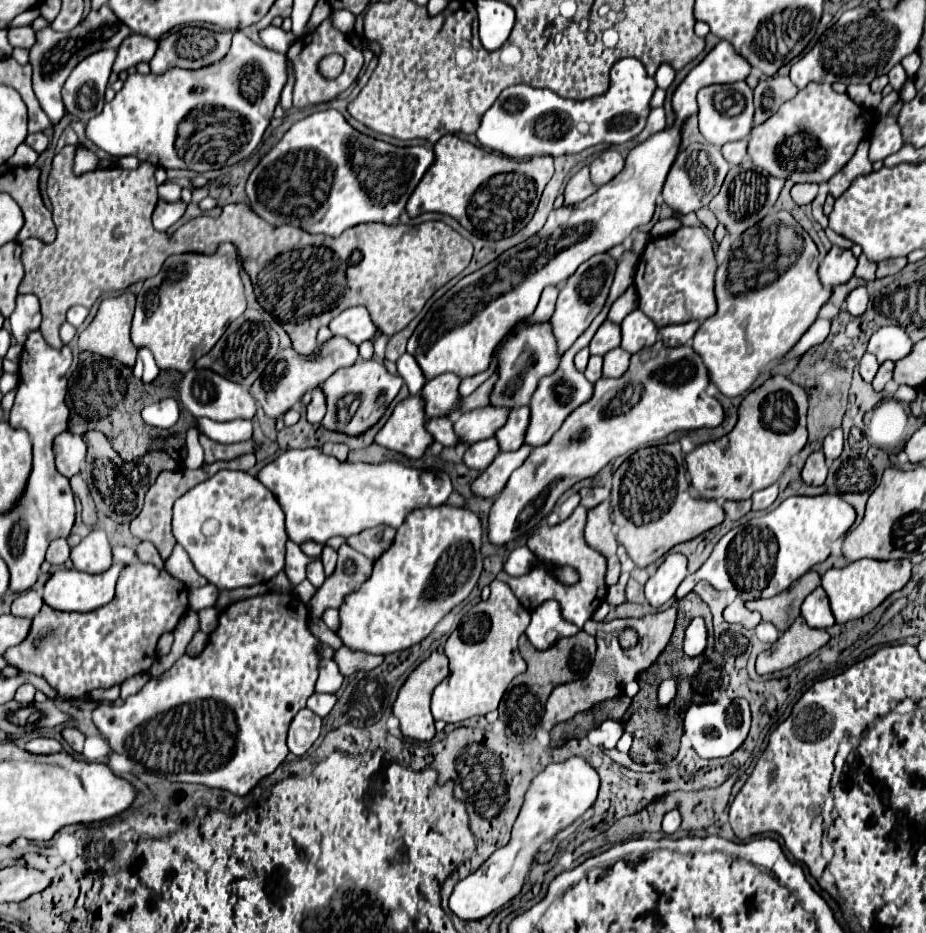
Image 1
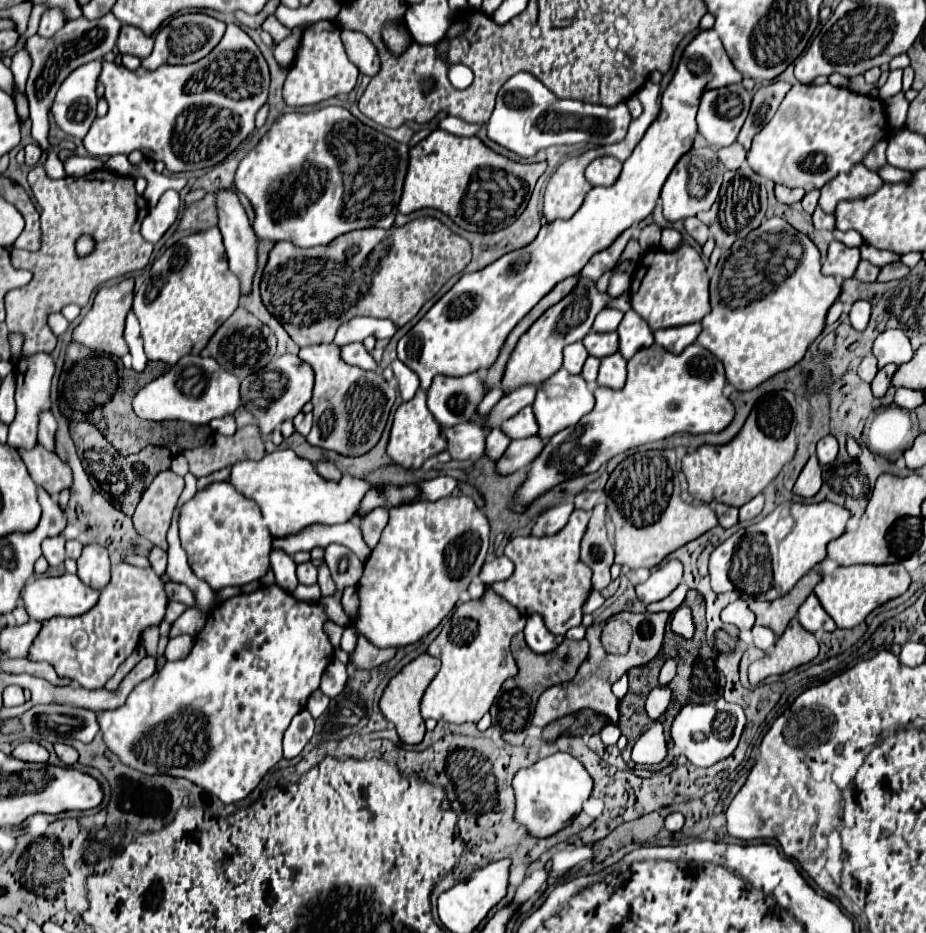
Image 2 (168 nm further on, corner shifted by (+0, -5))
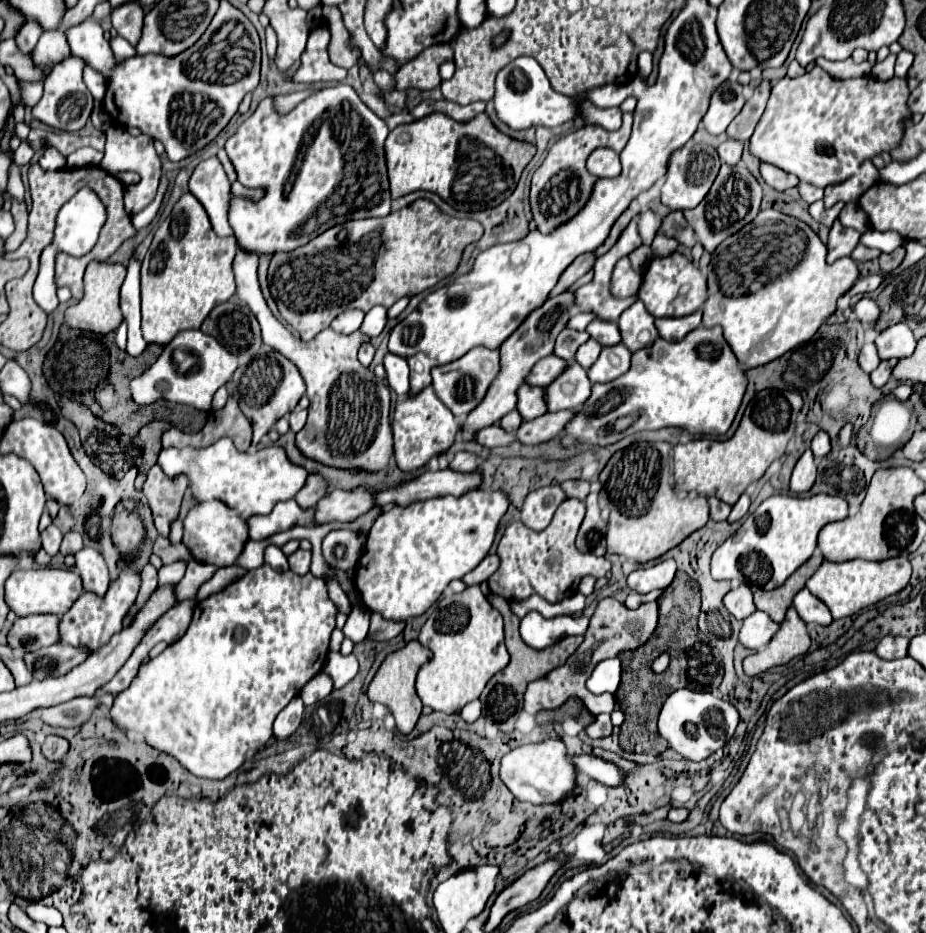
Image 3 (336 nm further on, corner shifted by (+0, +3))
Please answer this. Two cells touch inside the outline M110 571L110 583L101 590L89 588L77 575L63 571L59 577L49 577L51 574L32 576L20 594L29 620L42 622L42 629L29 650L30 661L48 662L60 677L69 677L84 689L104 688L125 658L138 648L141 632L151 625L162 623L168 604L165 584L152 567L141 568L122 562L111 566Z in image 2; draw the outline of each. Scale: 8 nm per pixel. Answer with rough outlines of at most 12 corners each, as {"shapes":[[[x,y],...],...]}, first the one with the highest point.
{"shapes":[[[111,566],[97,604],[42,622],[28,654],[104,688],[162,623],[152,567]],[[75,574],[34,575],[20,596],[29,620],[76,617],[100,590]]]}

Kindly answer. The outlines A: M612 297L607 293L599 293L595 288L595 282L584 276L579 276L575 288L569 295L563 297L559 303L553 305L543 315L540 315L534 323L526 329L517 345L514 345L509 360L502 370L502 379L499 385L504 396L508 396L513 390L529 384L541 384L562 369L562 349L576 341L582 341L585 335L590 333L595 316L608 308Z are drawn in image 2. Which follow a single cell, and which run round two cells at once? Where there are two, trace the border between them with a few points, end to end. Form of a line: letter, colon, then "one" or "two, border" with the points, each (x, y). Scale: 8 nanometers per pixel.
A: one

